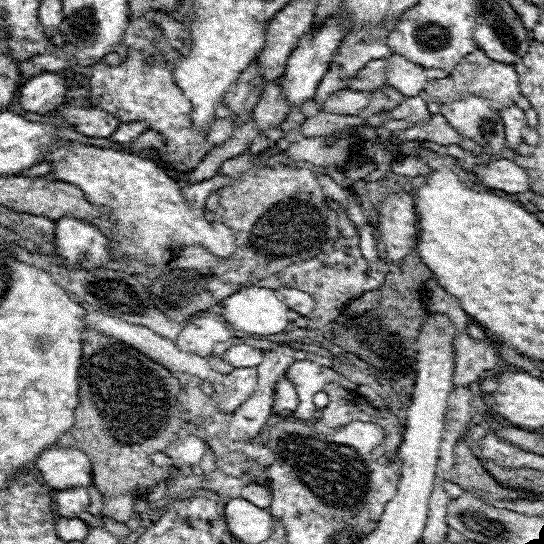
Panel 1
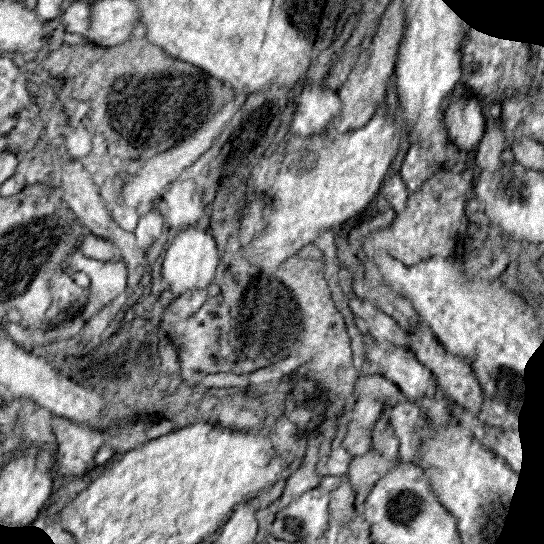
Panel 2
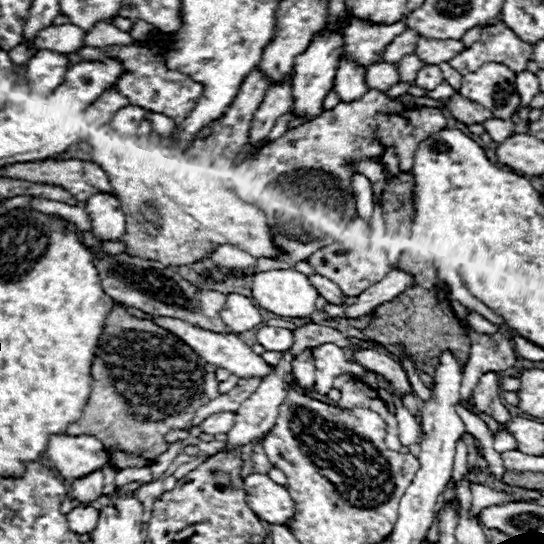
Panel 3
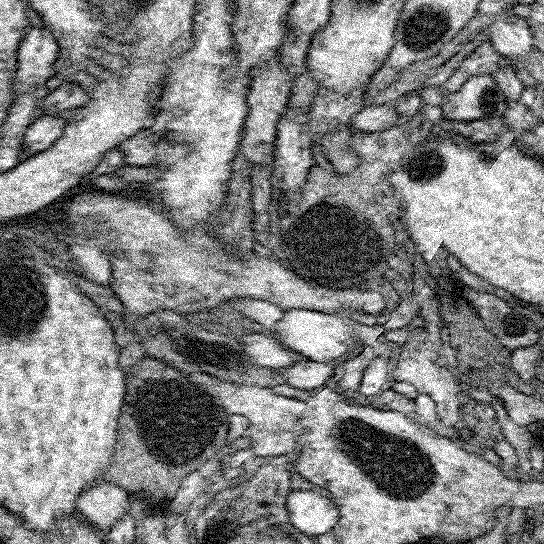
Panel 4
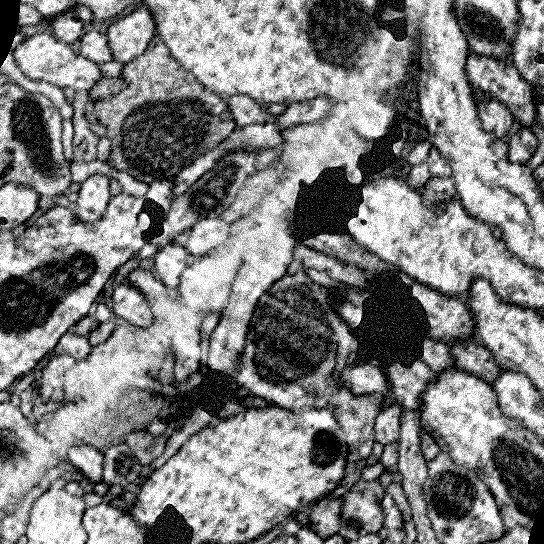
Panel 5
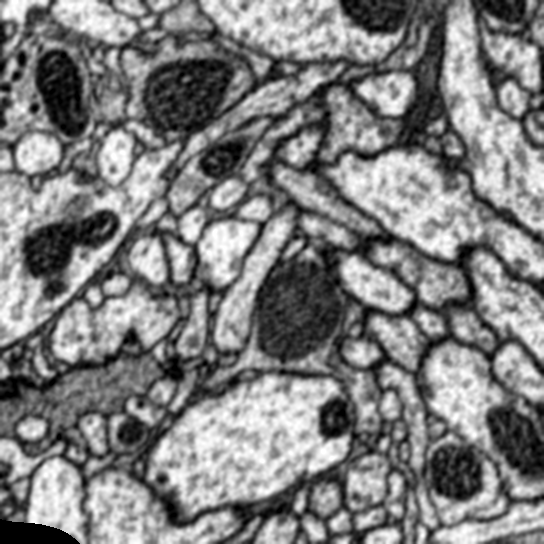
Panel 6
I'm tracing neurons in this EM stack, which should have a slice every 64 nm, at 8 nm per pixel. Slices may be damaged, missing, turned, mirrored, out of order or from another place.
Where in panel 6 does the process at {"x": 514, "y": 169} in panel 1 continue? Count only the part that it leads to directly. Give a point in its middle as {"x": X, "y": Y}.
{"x": 273, "y": 542}

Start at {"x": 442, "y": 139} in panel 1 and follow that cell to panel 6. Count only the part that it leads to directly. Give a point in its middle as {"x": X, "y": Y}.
{"x": 325, "y": 498}

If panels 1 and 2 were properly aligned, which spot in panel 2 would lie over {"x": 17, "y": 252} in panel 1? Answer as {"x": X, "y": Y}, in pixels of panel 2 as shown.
{"x": 321, "y": 44}

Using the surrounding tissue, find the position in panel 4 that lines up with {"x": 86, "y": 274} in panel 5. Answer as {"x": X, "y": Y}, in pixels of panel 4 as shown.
{"x": 360, "y": 423}

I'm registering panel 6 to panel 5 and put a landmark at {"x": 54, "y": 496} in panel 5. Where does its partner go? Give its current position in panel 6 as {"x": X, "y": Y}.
{"x": 57, "y": 459}

